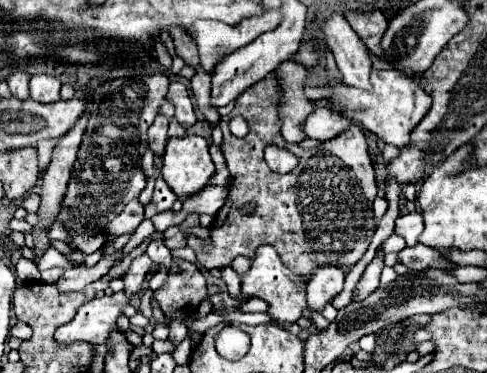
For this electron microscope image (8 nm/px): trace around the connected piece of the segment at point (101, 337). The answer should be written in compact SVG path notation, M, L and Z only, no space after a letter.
M124 291L114 293L112 297L100 297L84 303L76 317L62 325L56 331L56 339L60 343L72 343L72 341L88 341L94 345L104 343L110 333L118 327L118 317L122 315L122 307L130 305L130 299Z

